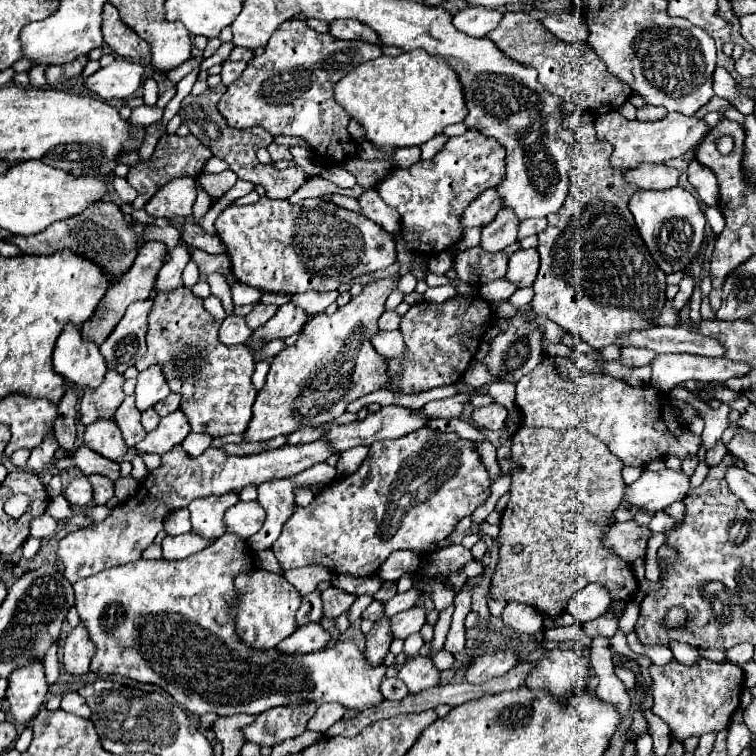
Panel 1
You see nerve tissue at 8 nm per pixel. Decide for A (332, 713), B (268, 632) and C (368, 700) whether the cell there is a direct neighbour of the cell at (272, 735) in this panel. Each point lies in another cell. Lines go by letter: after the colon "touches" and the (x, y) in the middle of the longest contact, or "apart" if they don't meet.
A: touches (311, 717)
B: apart
C: touches (288, 704)

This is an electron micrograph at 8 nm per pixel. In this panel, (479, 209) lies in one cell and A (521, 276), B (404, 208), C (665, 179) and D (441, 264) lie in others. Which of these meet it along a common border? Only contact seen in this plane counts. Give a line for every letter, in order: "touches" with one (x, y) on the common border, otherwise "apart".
A: apart
B: touches (470, 204)
C: apart
D: apart

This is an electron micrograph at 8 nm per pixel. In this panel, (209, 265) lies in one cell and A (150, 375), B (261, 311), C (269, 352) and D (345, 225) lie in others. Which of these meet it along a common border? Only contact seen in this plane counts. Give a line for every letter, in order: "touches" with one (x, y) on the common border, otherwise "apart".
A: apart
B: apart
C: apart
D: touches (229, 260)

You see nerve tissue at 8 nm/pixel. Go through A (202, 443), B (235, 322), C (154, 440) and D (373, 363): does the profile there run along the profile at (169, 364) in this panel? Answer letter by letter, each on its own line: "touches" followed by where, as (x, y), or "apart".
A: touches (202, 432)
B: touches (225, 343)
C: touches (186, 417)
D: touches (251, 413)

